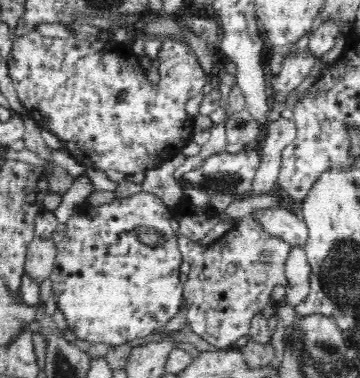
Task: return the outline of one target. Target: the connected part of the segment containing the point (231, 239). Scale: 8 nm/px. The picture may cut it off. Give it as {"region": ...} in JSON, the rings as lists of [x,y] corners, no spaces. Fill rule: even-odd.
{"region":[[[273,193],[264,194],[262,197],[242,197],[240,200],[233,200],[232,203],[219,216],[222,220],[232,220],[233,227],[221,238],[215,240],[209,246],[200,246],[195,241],[190,241],[188,237],[178,233],[178,243],[183,261],[190,264],[190,272],[187,281],[183,284],[183,299],[187,321],[191,331],[198,334],[200,338],[206,340],[208,344],[216,346],[219,350],[232,347],[233,343],[249,333],[251,319],[270,305],[270,294],[276,285],[287,284],[285,276],[285,263],[291,250],[291,245],[268,235],[259,223],[254,219],[253,213],[260,208],[272,206],[286,206],[286,198]]]}

